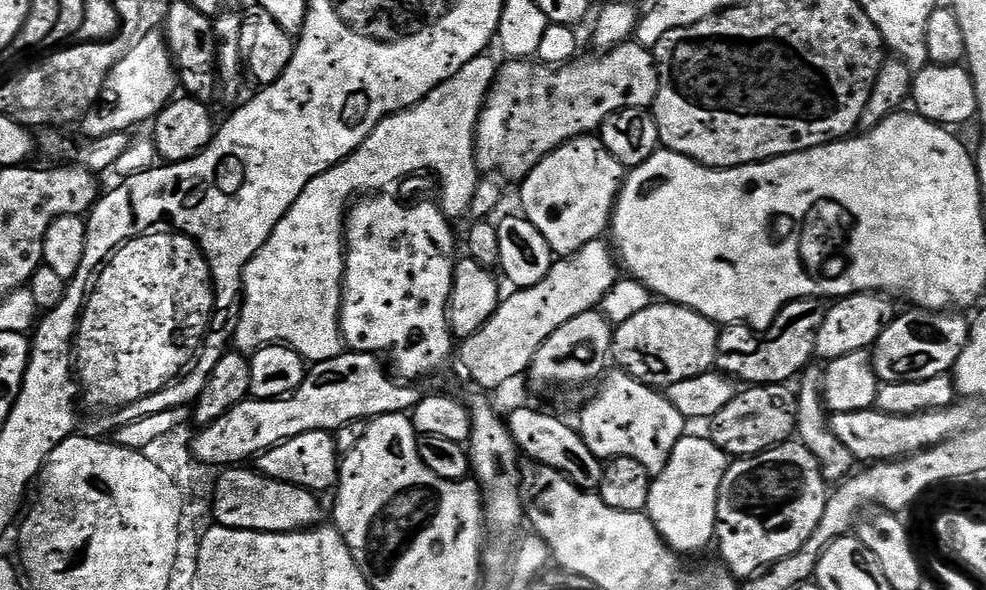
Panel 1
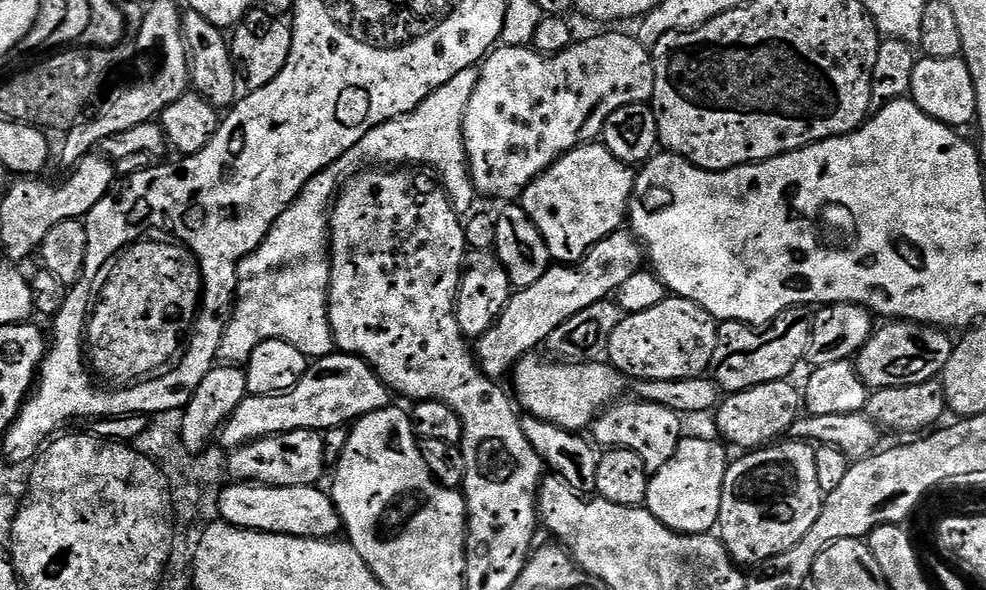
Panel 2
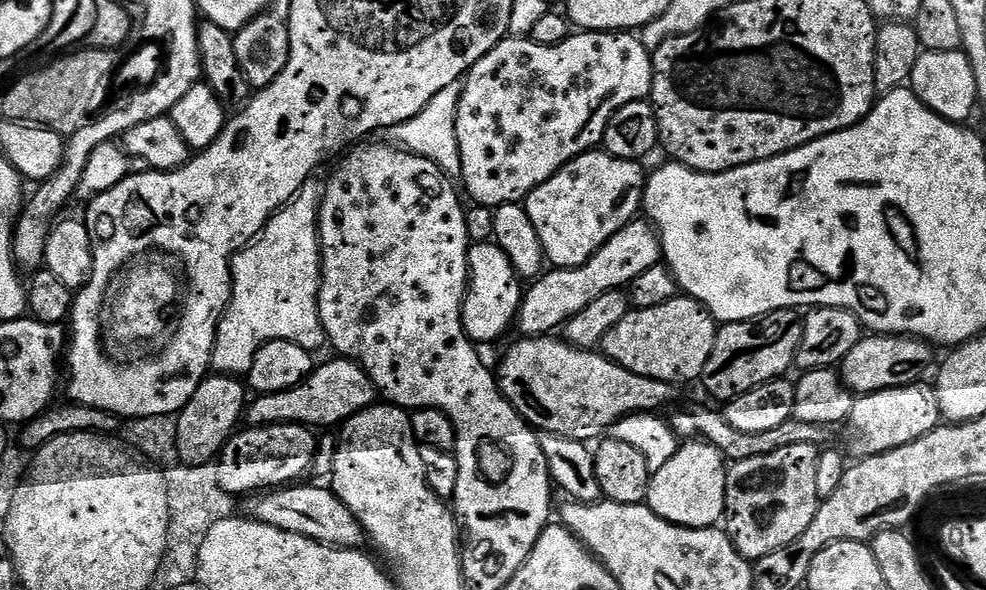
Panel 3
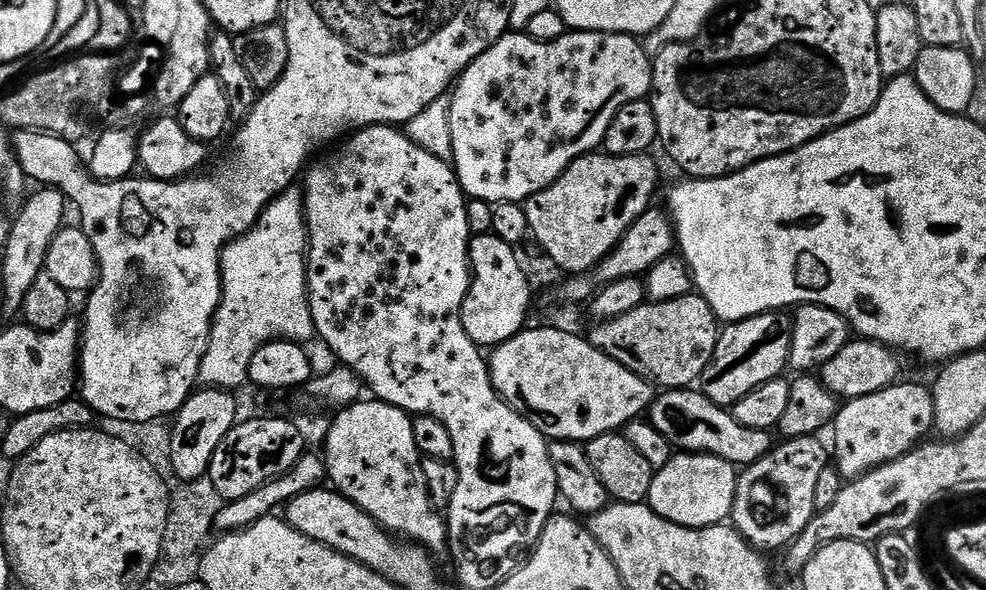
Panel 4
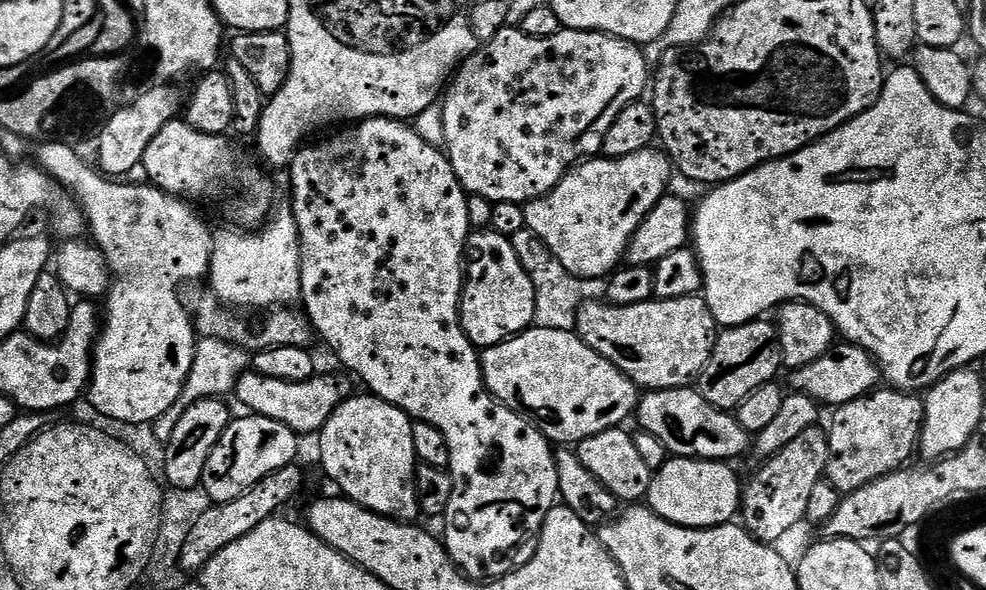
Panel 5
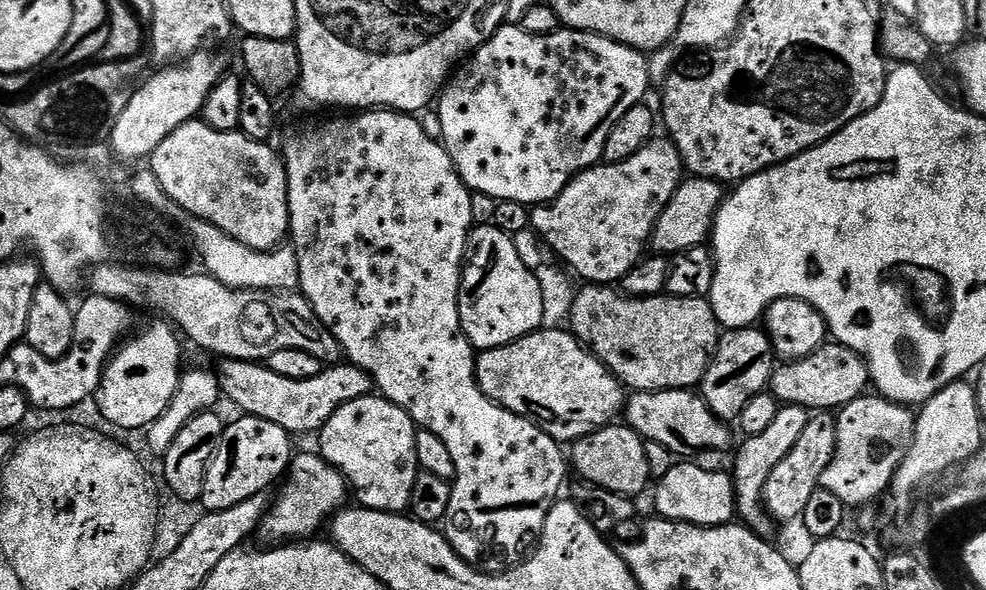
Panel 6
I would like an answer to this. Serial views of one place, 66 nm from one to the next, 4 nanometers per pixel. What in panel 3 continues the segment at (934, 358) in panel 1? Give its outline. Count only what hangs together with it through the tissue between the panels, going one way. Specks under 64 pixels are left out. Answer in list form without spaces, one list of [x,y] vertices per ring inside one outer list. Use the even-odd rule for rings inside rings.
[[[868,334],[846,354],[846,358],[840,361],[838,371],[841,380],[853,394],[865,392],[877,392],[878,390],[890,390],[901,388],[907,384],[917,383],[920,376],[932,364],[933,345],[919,336],[894,336],[891,334]]]

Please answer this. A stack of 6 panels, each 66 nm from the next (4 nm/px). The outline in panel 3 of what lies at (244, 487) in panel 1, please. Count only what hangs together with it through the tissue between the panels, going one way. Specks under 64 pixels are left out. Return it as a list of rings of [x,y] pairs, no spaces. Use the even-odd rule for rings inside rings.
[[[303,484],[268,490],[245,499],[243,504],[245,503],[244,508],[248,511],[245,512],[247,519],[317,540],[319,544],[328,544],[332,548],[359,549],[365,543],[366,537],[358,518],[350,514],[348,507],[340,501],[331,487],[315,488],[312,484]]]

